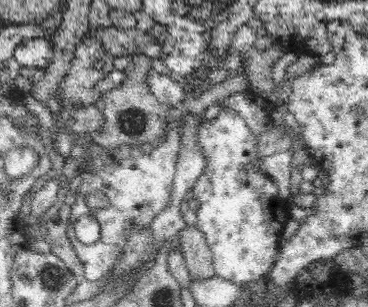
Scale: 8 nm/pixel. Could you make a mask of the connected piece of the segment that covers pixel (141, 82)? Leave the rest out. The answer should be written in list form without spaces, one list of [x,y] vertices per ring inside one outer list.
[[[135,53],[131,58],[132,62],[127,69],[127,78],[117,89],[112,89],[110,92],[106,92],[103,95],[105,107],[103,109],[105,122],[101,130],[101,135],[97,130],[89,135],[84,135],[83,143],[85,145],[91,142],[106,147],[118,147],[118,145],[126,145],[127,147],[138,146],[142,143],[151,143],[154,139],[158,139],[166,135],[166,129],[169,123],[168,106],[165,106],[157,97],[151,93],[148,83],[148,69],[152,68],[151,59],[146,57],[143,53]]]

